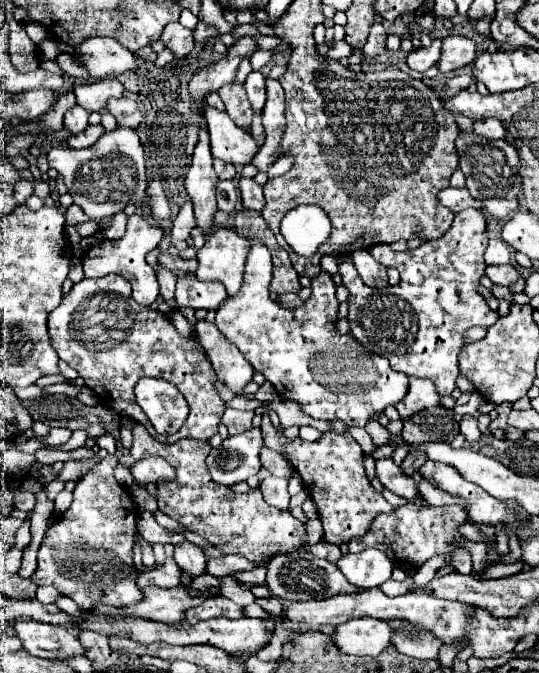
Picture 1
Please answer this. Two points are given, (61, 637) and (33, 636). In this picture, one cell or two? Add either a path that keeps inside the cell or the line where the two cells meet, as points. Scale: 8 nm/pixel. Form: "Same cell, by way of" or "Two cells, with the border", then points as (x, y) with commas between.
Same cell, by way of (48, 632)

